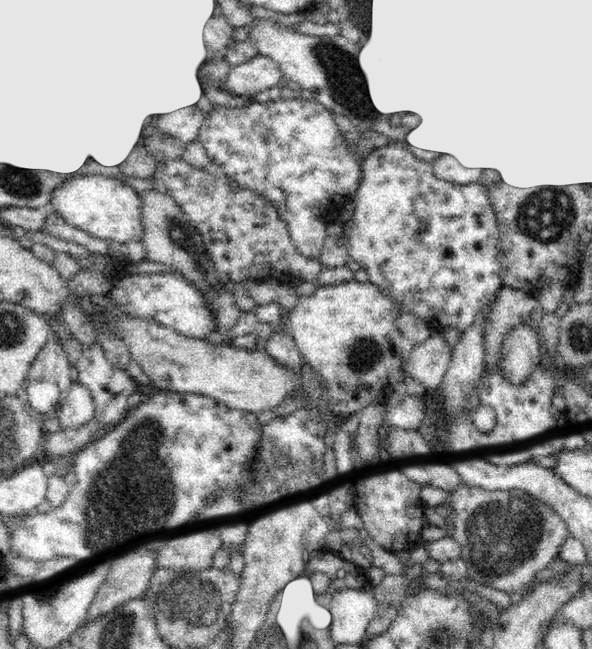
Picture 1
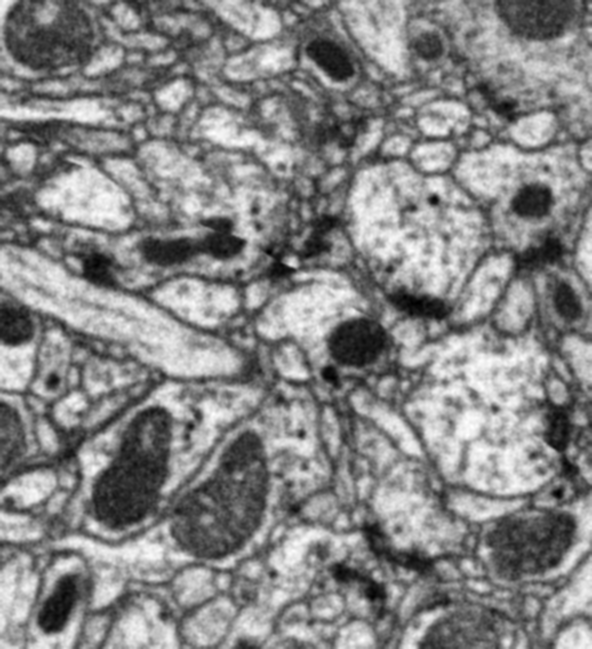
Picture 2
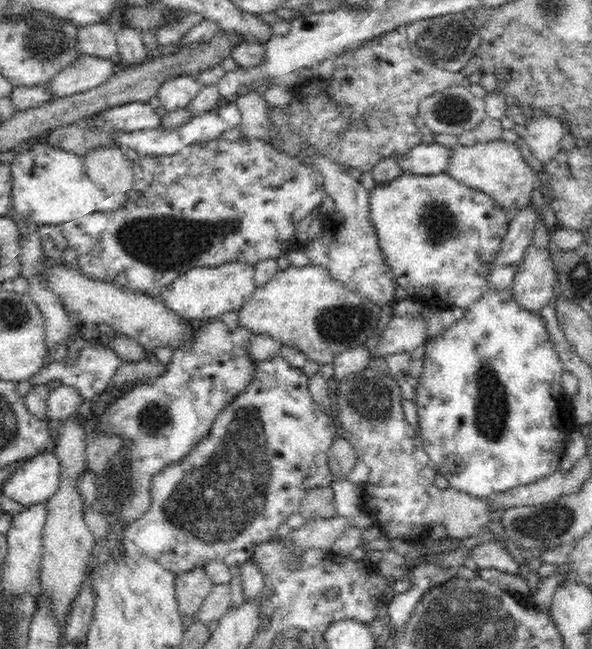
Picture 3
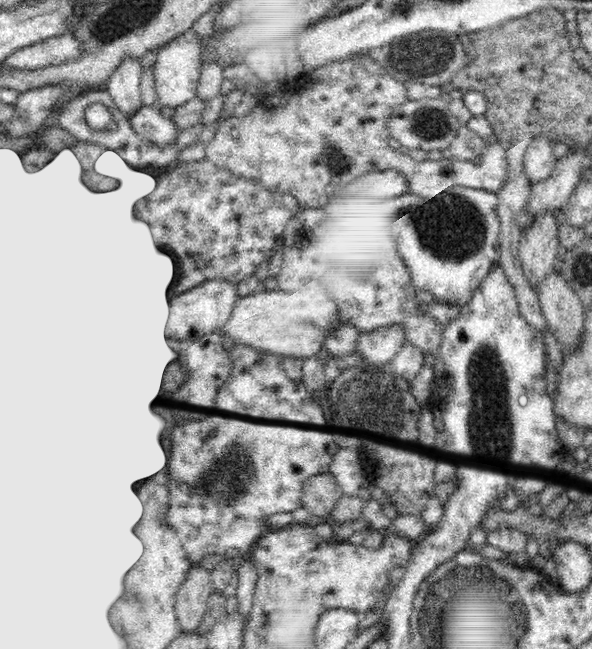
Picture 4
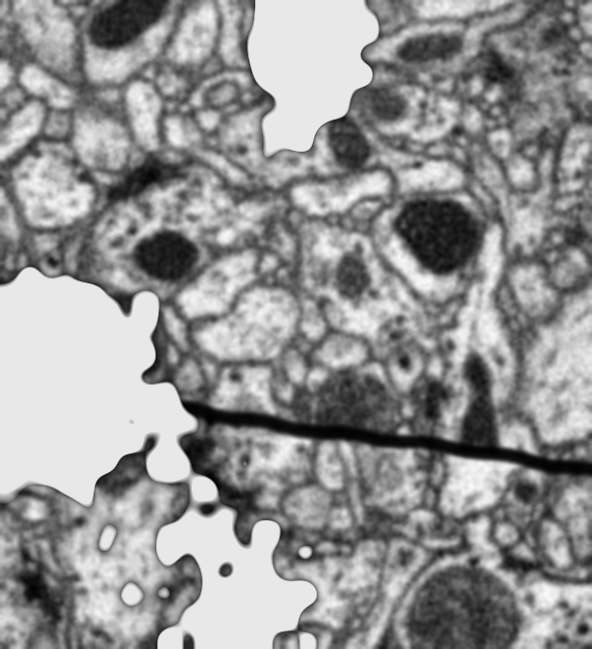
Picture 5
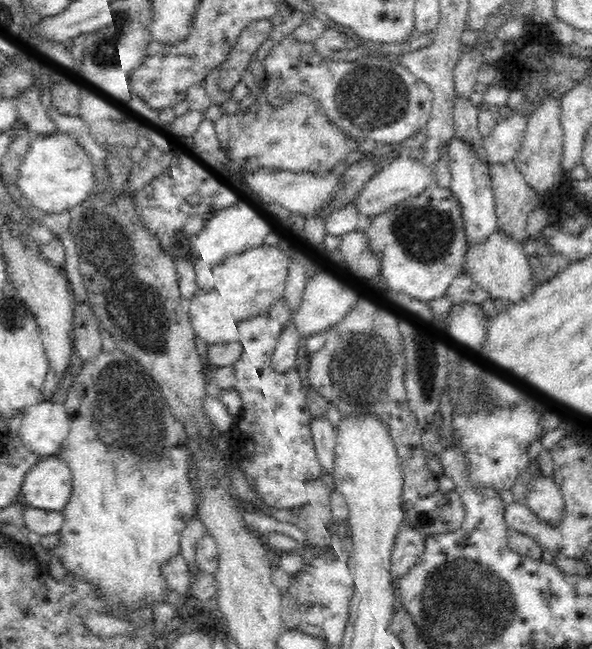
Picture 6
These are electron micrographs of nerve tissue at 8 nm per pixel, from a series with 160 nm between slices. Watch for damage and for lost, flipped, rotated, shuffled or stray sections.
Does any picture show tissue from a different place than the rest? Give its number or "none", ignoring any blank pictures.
none

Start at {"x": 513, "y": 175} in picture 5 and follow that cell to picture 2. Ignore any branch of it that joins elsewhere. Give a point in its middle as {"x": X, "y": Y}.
{"x": 538, "y": 129}

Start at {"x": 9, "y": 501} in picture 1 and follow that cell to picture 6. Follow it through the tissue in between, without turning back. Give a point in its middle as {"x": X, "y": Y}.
{"x": 47, "y": 486}

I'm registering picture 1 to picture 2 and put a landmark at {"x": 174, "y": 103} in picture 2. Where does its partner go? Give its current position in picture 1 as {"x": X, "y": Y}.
{"x": 184, "y": 114}

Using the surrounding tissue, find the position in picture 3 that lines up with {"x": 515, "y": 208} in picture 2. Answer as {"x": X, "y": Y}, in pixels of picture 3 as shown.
{"x": 532, "y": 208}

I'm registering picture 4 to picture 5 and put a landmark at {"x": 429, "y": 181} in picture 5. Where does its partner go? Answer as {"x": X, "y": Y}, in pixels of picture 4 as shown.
{"x": 417, "y": 186}

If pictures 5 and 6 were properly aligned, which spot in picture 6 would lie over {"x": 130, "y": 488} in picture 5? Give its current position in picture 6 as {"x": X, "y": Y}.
{"x": 137, "y": 505}

